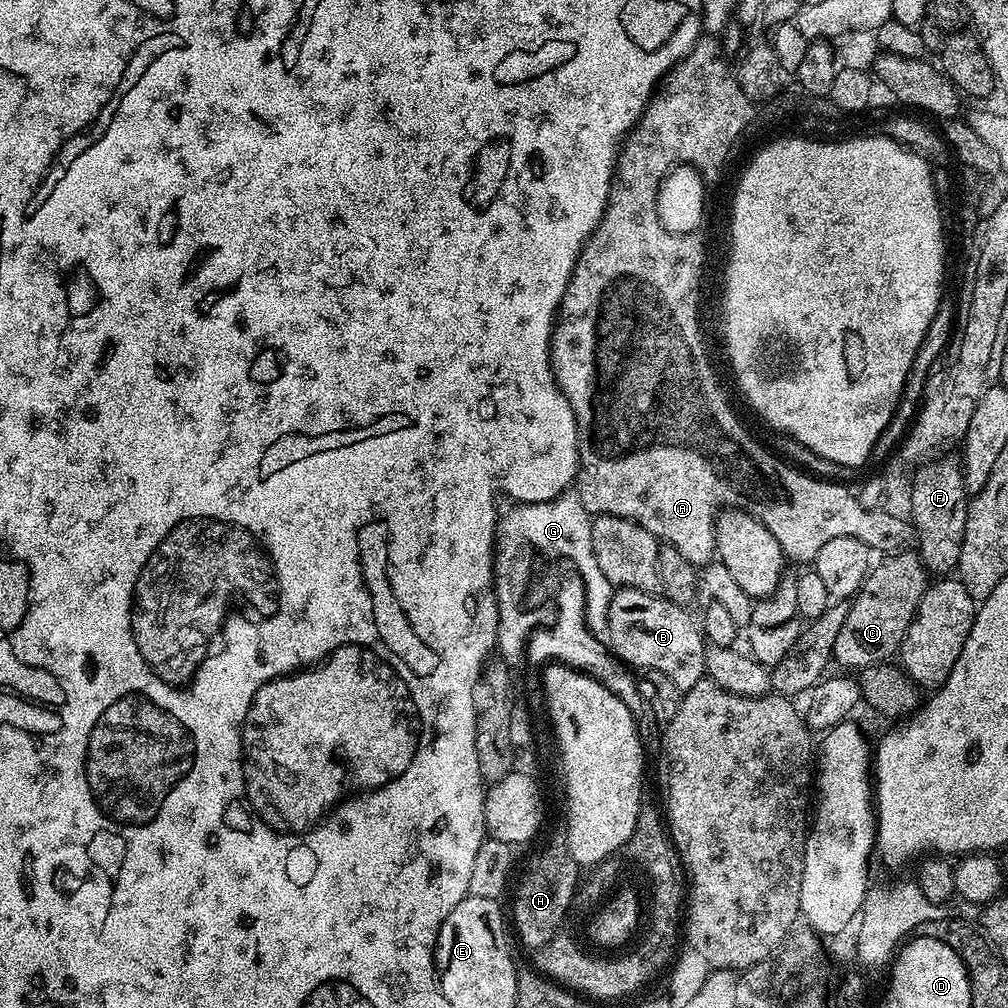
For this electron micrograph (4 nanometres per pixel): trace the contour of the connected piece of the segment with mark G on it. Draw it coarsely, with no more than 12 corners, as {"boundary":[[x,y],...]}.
{"boundary":[[569,490],[499,513],[496,645],[513,670],[540,628],[536,560],[572,556],[608,616],[593,517]]}

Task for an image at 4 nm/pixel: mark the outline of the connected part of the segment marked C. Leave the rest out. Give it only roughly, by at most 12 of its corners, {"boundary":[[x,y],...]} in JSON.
{"boundary":[[919,555],[883,557],[848,604],[832,660],[899,653],[930,583]]}

